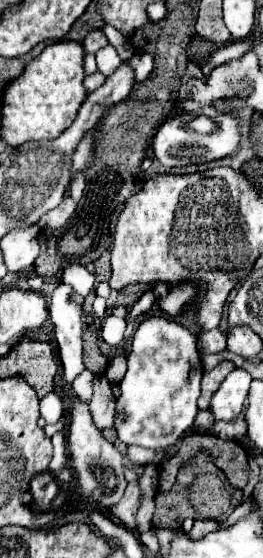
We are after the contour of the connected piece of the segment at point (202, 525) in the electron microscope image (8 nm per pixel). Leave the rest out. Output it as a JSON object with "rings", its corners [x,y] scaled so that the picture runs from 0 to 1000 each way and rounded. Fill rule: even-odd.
{"rings":[[[745,932],[738,943],[730,943],[730,950],[715,953],[715,961],[722,961],[730,968],[753,968],[753,964],[768,964],[776,957],[791,957],[791,953],[806,953],[806,950],[829,950],[829,946],[837,946],[837,943],[829,943],[821,932]]]}

